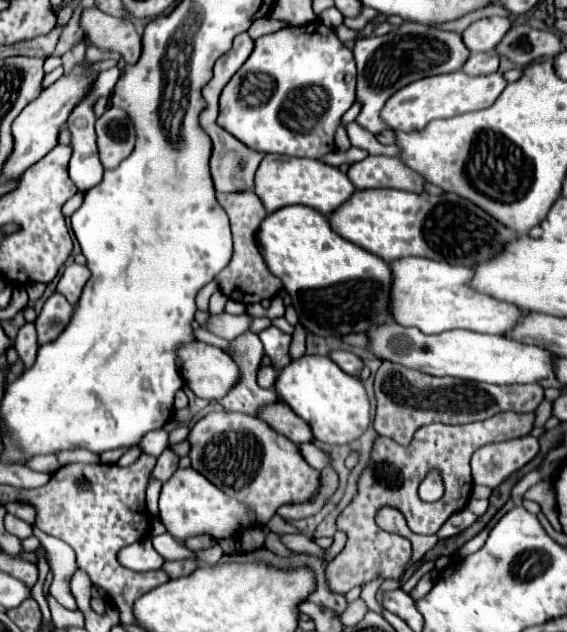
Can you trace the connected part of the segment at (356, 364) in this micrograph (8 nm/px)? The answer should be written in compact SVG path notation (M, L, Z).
M334 350L334 352L330 352L328 354L330 356L330 360L334 360L346 374L350 374L350 376L358 376L360 374L360 370L362 370L362 360L356 356L356 354L352 354L352 352L346 352L346 350Z

